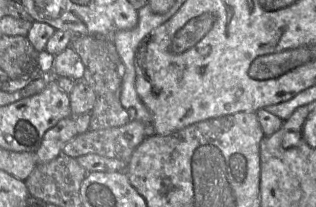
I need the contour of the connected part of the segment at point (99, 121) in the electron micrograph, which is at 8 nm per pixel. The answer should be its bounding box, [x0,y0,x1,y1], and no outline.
[70,35,130,130]

